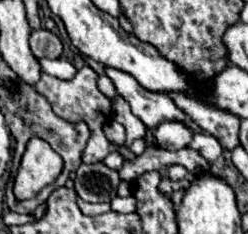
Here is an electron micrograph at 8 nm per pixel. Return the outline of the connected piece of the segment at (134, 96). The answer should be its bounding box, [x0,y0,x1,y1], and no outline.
[105,67,185,129]

